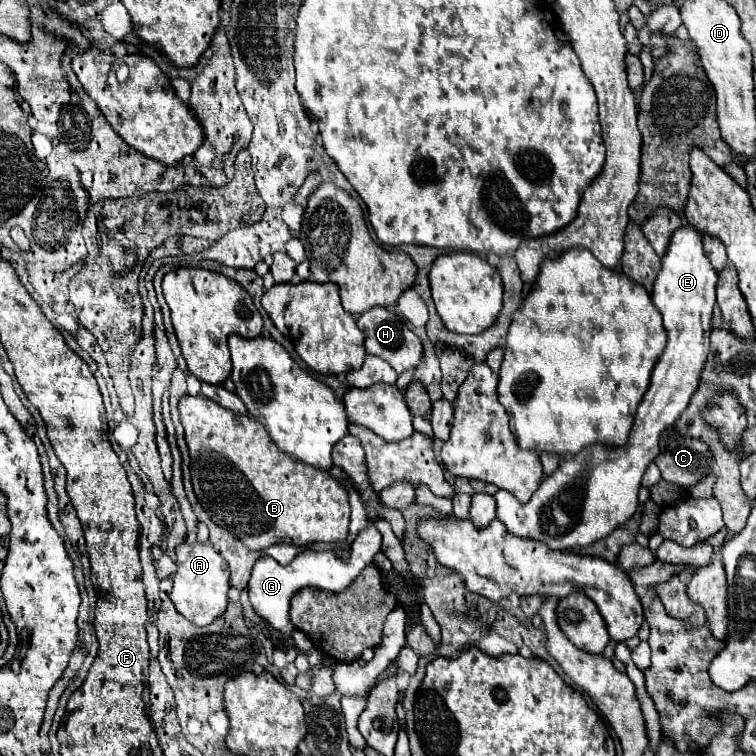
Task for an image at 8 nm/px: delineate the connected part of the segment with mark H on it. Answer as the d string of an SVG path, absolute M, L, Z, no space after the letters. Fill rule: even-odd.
M375 306L367 312L361 312L357 318L357 326L365 334L365 350L369 354L375 354L375 356L387 360L397 374L401 374L405 370L413 370L419 364L421 352L423 352L421 340L407 328L407 324L391 308Z

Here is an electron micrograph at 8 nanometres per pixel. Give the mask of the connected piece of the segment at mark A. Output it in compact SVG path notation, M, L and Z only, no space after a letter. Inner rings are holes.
M195 542L175 548L177 552L177 572L173 578L173 590L171 600L177 608L177 612L187 618L195 626L207 626L215 618L219 618L227 608L227 590L229 590L229 568L225 566L225 560L221 554L213 548L211 542Z

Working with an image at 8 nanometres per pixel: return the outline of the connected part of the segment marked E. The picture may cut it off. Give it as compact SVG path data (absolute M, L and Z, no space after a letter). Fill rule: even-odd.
M683 226L673 234L673 242L665 258L661 258L661 264L651 296L663 316L667 346L657 368L653 368L649 390L637 408L627 444L609 452L603 446L589 446L581 450L581 454L565 458L559 468L541 482L527 504L521 504L507 490L499 490L493 496L497 502L497 518L511 534L541 540L551 550L573 550L609 536L637 510L641 478L649 462L659 454L661 432L677 422L697 390L709 354L711 314L715 306L717 272L709 266L701 246L701 234L693 226Z

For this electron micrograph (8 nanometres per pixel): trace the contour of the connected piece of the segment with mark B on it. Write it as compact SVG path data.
M181 396L179 416L185 428L185 442L191 456L193 490L217 526L241 538L249 550L265 550L277 542L289 542L295 546L305 546L311 542L343 546L347 542L351 514L349 494L325 470L289 458L289 454L273 446L267 430L253 416L233 414L205 396Z

